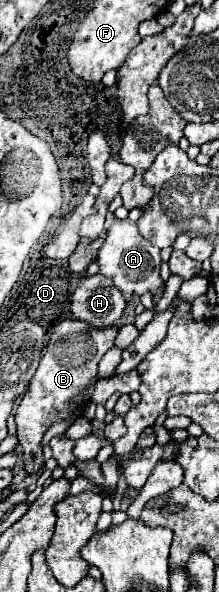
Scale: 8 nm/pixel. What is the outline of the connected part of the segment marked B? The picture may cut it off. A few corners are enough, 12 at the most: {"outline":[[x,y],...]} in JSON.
{"outline":[[65,319],[17,413],[23,469],[45,431],[83,415],[118,327]]}

